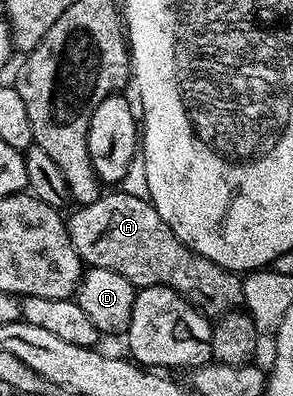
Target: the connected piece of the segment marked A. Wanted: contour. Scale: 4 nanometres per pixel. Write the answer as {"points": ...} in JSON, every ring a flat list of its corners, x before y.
{"points":[[110,189,107,193,99,194,96,201,81,204,74,216,69,216,66,224,66,232,70,234,72,245,76,253,81,257,86,267,99,267,100,269,112,269,120,273,135,288,144,287,171,287,177,295,183,295,197,311,207,317,221,317,230,311,237,311,243,306,242,282,243,276,236,271,229,271,212,261,208,257,200,257,178,240,168,229,168,225,160,213,156,213,154,204,149,198,141,194,133,195,130,191,118,191,122,189]]}

